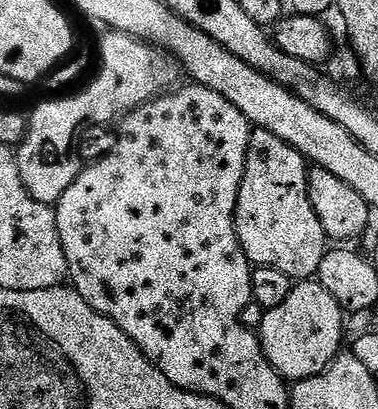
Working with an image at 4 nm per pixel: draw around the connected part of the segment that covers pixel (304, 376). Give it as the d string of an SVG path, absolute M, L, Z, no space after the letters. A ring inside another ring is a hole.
M302 280L277 308L266 311L260 331L264 356L287 383L297 384L324 373L339 357L344 311L317 280Z

